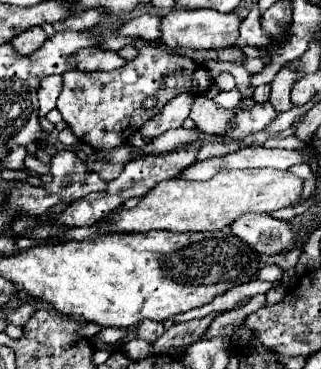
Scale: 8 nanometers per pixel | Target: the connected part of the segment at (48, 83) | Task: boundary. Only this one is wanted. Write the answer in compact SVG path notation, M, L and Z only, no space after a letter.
M46 76L38 88L38 102L40 102L40 116L46 116L50 110L56 108L58 94L62 90L62 76Z

